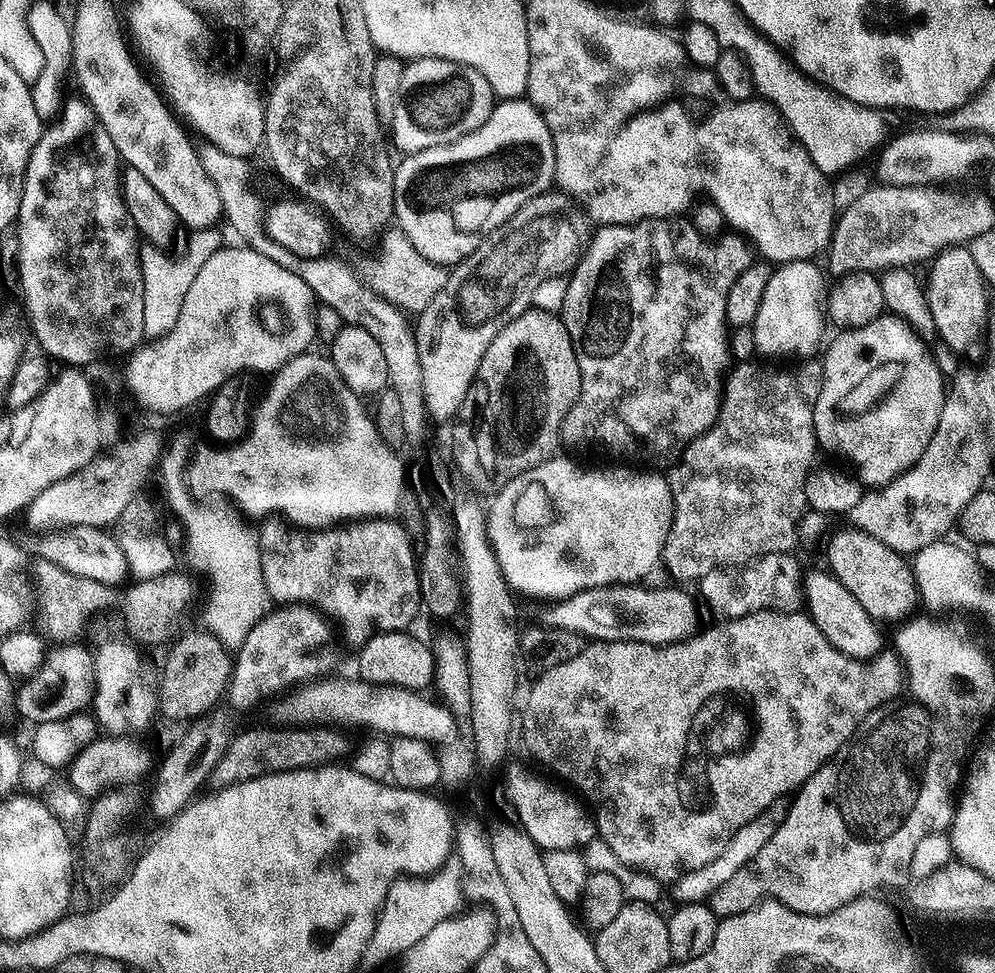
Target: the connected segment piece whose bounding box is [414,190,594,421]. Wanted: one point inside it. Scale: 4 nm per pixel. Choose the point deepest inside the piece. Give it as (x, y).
(546, 237)

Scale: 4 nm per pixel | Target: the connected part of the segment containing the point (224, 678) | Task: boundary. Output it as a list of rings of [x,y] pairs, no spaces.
[[[197,631],[186,633],[167,649],[164,672],[162,668],[158,676],[158,708],[172,720],[191,722],[205,712],[213,711],[219,705],[216,703],[220,696],[222,700],[227,693],[228,681],[232,679],[234,656],[229,645],[221,642],[212,631]]]

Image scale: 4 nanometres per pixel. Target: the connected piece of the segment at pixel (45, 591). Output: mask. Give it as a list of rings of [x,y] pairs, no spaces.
[[[51,562],[34,572],[34,584],[38,589],[38,608],[44,611],[43,631],[56,642],[72,642],[88,624],[88,619],[95,612],[102,612],[116,600],[117,589],[111,584],[94,582],[94,578],[82,578],[78,574],[70,574],[62,566]]]

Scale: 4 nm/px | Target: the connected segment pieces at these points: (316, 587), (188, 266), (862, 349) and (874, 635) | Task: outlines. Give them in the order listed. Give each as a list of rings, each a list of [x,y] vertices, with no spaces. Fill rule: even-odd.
[[[272,520],[264,529],[258,532],[259,548],[260,548],[260,564],[262,570],[262,578],[264,579],[264,590],[269,597],[276,599],[277,605],[283,606],[286,604],[298,604],[301,602],[309,603],[317,606],[325,613],[333,614],[332,612],[341,612],[344,615],[344,620],[348,623],[348,640],[355,646],[362,646],[376,632],[399,632],[401,630],[411,629],[413,626],[412,619],[416,615],[421,615],[422,605],[420,602],[420,570],[418,567],[418,556],[412,552],[412,540],[408,537],[406,529],[396,522],[364,522],[351,523],[343,528],[332,528],[329,530],[295,530],[293,527],[287,526],[285,523]]]
[[[203,229],[194,233],[188,240],[184,252],[172,254],[162,250],[159,245],[146,244],[139,249],[140,274],[143,277],[143,326],[145,337],[161,339],[168,334],[176,324],[181,312],[182,304],[200,268],[204,266],[210,256],[223,247],[219,229]]]
[[[885,314],[866,326],[835,334],[832,345],[822,355],[822,390],[814,406],[816,443],[823,451],[825,448],[836,456],[844,455],[856,467],[855,475],[861,485],[879,490],[899,479],[907,468],[913,468],[926,446],[930,446],[930,438],[934,438],[942,414],[946,380],[944,384],[935,358],[928,353],[929,345],[896,316]]]
[[[827,570],[805,571],[802,576],[802,600],[806,605],[806,615],[814,622],[814,626],[818,626],[818,630],[822,630],[826,639],[842,654],[855,660],[871,660],[881,651],[882,645],[880,645],[880,638],[876,630],[878,628],[877,621],[873,620],[870,614],[866,614],[866,610],[862,610],[858,598],[854,598],[854,594],[850,594],[850,590],[846,590],[846,586],[842,586],[842,582],[838,582],[831,572]]]

